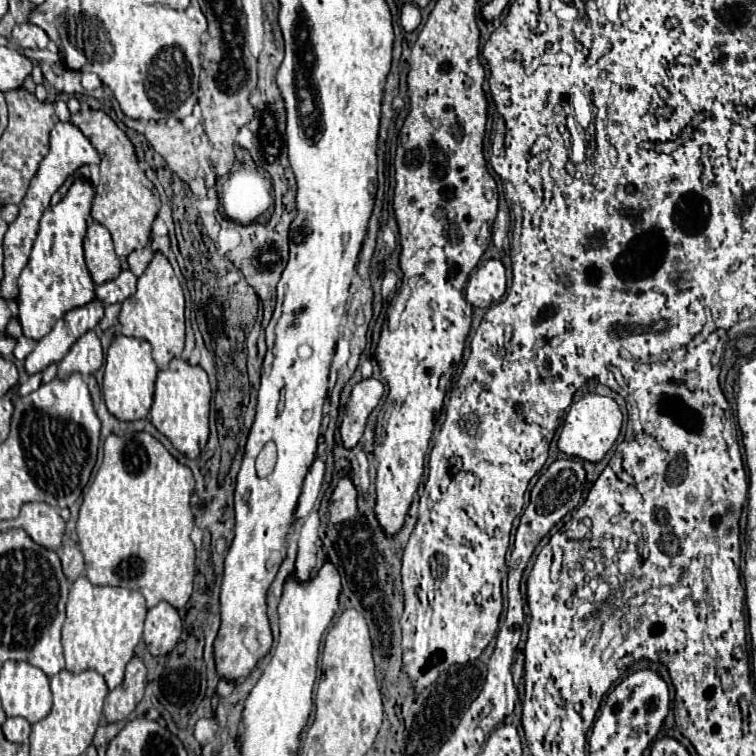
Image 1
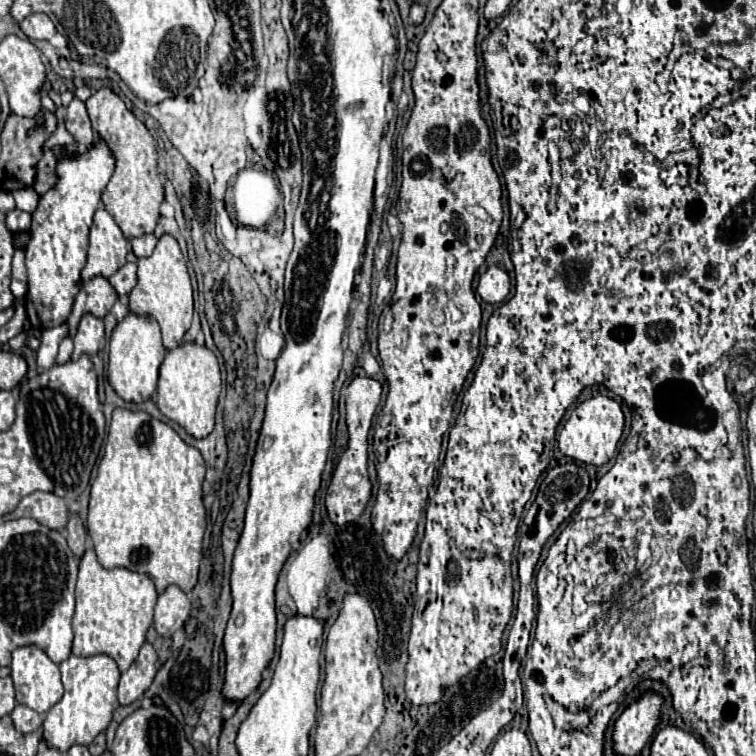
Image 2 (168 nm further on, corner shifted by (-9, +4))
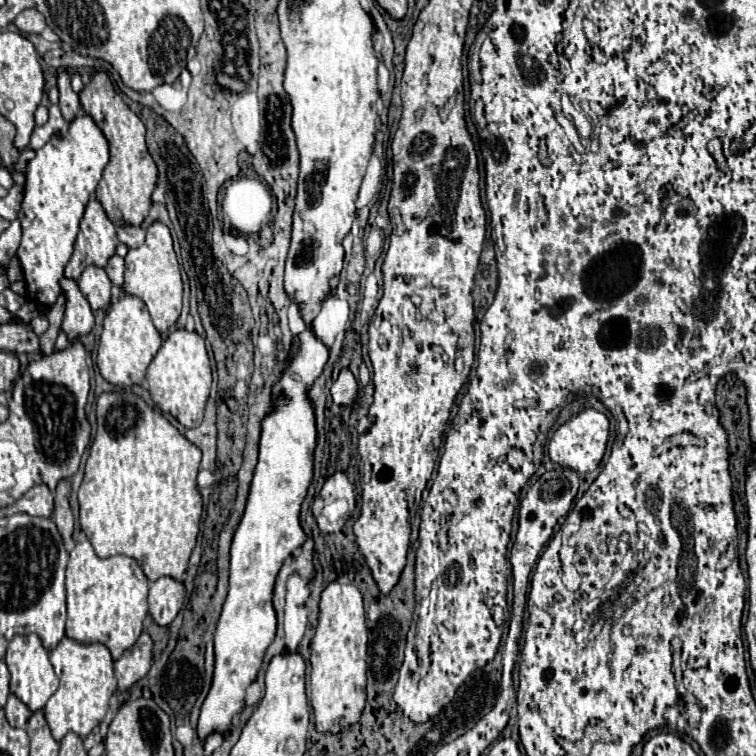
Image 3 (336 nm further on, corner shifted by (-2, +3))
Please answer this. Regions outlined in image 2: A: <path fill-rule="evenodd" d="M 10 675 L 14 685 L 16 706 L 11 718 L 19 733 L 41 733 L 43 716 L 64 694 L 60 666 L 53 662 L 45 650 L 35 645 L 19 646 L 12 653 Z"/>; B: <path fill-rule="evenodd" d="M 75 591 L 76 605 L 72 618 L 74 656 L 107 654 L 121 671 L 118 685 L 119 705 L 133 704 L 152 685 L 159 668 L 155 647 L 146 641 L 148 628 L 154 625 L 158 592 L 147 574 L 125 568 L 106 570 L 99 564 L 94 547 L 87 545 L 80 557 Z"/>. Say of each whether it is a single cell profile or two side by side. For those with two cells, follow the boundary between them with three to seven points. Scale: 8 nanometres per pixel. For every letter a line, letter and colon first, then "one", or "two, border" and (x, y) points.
A: two, border (16, 703), (28, 705), (42, 716)
B: two, border (146, 641), (139, 648), (134, 660), (121, 672)

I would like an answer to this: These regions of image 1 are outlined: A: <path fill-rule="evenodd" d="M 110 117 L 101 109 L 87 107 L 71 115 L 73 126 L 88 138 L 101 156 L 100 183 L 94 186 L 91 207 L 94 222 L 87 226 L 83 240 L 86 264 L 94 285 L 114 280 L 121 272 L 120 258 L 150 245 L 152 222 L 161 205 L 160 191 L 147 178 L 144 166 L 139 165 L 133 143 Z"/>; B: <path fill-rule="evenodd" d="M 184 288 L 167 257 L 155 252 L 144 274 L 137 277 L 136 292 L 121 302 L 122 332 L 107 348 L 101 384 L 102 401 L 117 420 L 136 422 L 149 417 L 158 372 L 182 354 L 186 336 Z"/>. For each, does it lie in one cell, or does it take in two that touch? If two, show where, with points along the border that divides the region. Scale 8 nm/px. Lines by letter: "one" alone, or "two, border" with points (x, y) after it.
A: two, border (94, 221), (101, 223), (111, 235), (115, 254), (119, 259)
B: two, border (121, 335), (145, 339), (150, 346), (153, 361), (159, 370)

